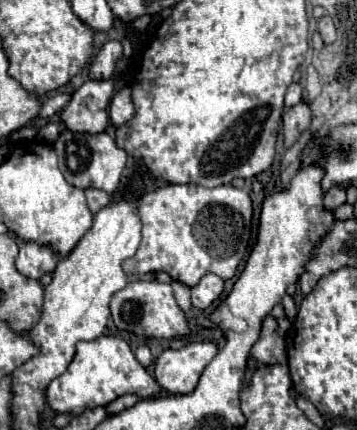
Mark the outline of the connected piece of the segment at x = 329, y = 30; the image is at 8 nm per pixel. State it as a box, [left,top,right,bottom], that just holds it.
[318,16,336,44]

